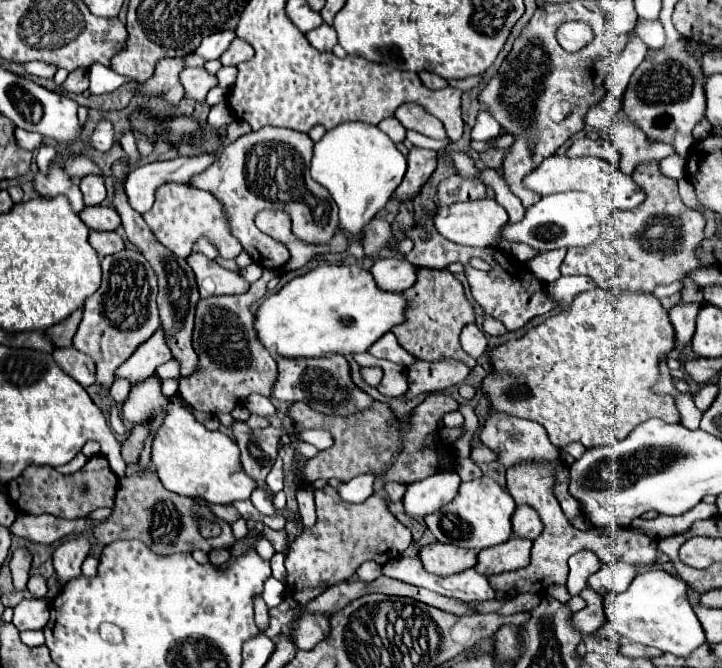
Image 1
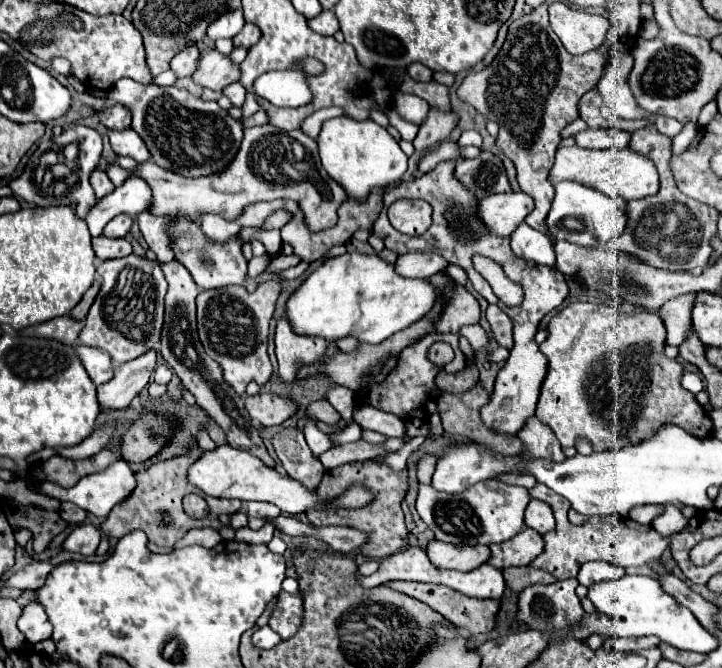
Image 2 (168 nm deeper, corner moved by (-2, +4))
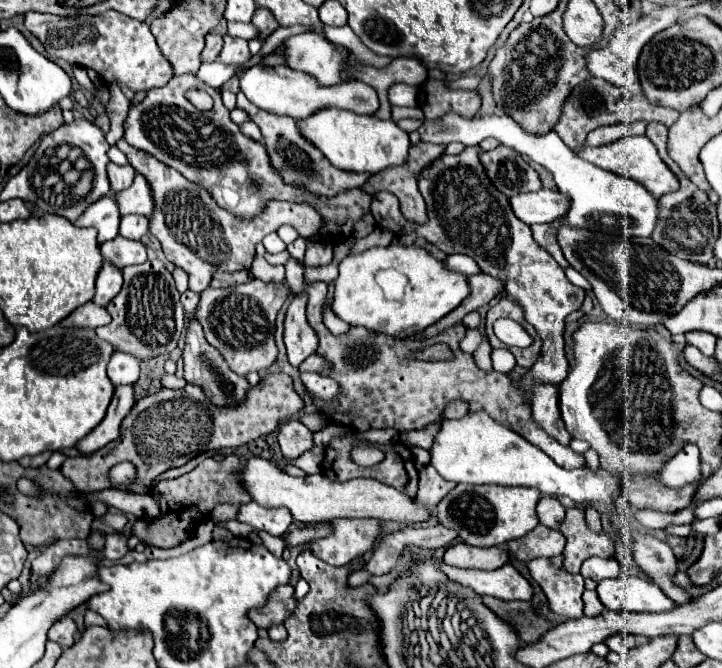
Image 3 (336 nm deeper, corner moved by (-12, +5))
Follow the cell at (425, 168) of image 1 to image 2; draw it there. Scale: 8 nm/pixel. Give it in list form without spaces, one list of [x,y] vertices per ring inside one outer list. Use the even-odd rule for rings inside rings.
[[[430,107],[426,119],[420,125],[420,131],[414,139],[416,151],[426,151],[438,145],[442,139],[450,135],[450,131],[458,125],[458,115],[454,111],[442,111],[438,107]]]

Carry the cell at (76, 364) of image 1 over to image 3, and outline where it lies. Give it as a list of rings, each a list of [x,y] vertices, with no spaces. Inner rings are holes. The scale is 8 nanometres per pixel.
[[[114,352],[108,362],[108,378],[114,386],[134,384],[140,376],[140,364],[134,356],[124,352]]]

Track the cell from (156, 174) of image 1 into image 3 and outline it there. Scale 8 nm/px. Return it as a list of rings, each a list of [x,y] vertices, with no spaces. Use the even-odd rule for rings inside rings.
[[[104,196],[96,200],[96,204],[90,204],[88,210],[74,222],[76,226],[94,226],[98,230],[98,242],[106,242],[118,236],[118,224],[120,224],[120,212],[116,208],[114,196]]]

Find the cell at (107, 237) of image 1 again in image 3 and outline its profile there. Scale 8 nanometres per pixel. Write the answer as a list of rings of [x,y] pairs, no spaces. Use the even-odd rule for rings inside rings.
[[[122,236],[106,240],[100,246],[100,252],[116,268],[124,268],[124,266],[130,266],[130,264],[146,262],[146,248],[144,248],[144,244],[142,242],[126,240]]]

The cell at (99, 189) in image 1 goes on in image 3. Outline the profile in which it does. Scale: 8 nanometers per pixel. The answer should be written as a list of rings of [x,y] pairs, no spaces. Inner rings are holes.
[[[108,164],[108,178],[110,178],[110,186],[114,192],[122,192],[124,188],[128,188],[134,180],[134,168],[132,166],[118,166],[118,164]]]

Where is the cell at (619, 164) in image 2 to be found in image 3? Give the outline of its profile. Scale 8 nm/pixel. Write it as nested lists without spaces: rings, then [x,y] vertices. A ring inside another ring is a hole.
[[[626,136],[622,140],[616,140],[612,144],[598,146],[598,148],[584,146],[578,152],[578,156],[596,164],[598,168],[606,168],[608,172],[616,172],[616,174],[622,174],[622,176],[636,180],[638,184],[644,184],[644,188],[648,188],[648,192],[652,192],[652,196],[656,196],[656,198],[664,196],[668,192],[674,192],[678,188],[678,178],[662,162],[662,158],[656,152],[656,146],[646,136]]]

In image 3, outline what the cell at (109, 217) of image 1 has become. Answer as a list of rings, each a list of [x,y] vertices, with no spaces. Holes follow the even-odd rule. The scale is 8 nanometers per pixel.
[[[128,214],[120,222],[120,236],[128,240],[140,240],[148,232],[148,218],[138,214]]]

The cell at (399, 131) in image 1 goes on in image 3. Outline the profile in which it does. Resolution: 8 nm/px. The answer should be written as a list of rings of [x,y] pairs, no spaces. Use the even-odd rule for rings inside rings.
[[[252,66],[244,76],[240,78],[240,90],[246,94],[246,98],[256,104],[258,108],[264,108],[274,114],[292,116],[296,120],[302,120],[306,116],[312,116],[312,112],[318,112],[320,108],[336,106],[342,110],[352,110],[356,114],[373,115],[380,106],[376,91],[361,81],[342,82],[334,86],[320,86],[316,76],[308,76],[300,70],[292,70],[288,66]]]

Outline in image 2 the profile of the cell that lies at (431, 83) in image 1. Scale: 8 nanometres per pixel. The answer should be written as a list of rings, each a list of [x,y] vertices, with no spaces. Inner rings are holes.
[[[414,63],[414,65],[408,65],[406,67],[406,73],[414,79],[414,81],[432,81],[432,71],[422,65],[422,63]]]

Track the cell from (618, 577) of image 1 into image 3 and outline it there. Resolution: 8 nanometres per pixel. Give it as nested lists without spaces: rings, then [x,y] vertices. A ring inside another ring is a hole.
[[[588,558],[582,564],[580,574],[584,578],[592,578],[594,582],[600,582],[604,578],[618,578],[622,574],[622,568],[616,558]]]

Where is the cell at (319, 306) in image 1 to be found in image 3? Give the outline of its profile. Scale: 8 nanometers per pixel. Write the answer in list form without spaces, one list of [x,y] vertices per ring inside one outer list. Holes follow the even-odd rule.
[[[390,244],[386,248],[368,248],[362,254],[348,256],[340,262],[338,270],[338,278],[334,280],[332,312],[350,326],[364,326],[368,330],[384,332],[396,338],[408,338],[454,310],[456,304],[460,304],[468,296],[466,276],[480,272],[470,256],[450,254],[444,258],[444,262],[440,262],[432,258],[424,248],[404,248],[396,244]],[[442,264],[446,268],[452,268],[452,272]],[[388,268],[394,268],[408,278],[408,286],[404,288],[404,296],[400,300],[386,298],[382,288],[374,280],[376,272]]]

